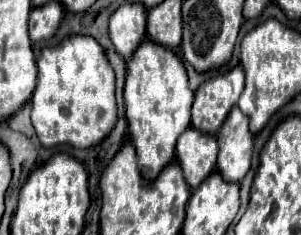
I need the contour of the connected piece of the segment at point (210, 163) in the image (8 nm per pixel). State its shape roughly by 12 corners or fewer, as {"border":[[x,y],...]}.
{"border":[[186,129],[176,159],[196,189],[216,167],[216,137]]}

